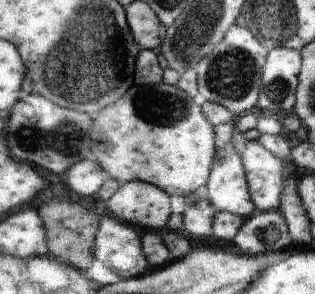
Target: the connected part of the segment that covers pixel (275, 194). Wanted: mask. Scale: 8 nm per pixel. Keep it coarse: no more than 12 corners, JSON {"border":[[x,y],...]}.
{"border":[[234,127],[258,211],[278,210],[290,169],[259,139]]}

